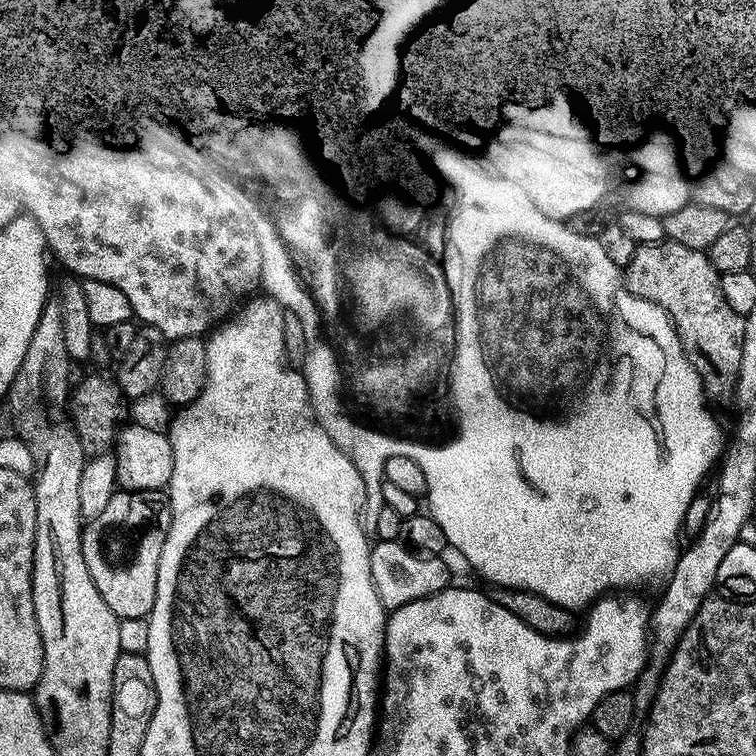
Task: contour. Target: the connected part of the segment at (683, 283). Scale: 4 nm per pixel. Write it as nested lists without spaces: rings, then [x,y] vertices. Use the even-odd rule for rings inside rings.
[[[665,239],[663,244],[642,244],[636,247],[632,259],[622,270],[624,284],[638,298],[662,306],[672,319],[680,345],[688,355],[688,361],[706,381],[707,387],[716,392],[732,392],[741,383],[740,367],[744,357],[744,321],[730,308],[722,294],[721,273],[708,261],[707,252],[690,250],[690,246],[678,246],[673,240]]]

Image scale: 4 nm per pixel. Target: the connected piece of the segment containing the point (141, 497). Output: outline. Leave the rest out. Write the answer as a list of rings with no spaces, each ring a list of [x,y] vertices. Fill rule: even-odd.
[[[117,490],[106,502],[102,512],[83,525],[80,533],[80,549],[98,586],[98,594],[121,620],[145,619],[154,606],[158,558],[162,558],[162,546],[166,542],[168,523],[172,511],[168,509],[168,498],[159,492],[126,492]]]

